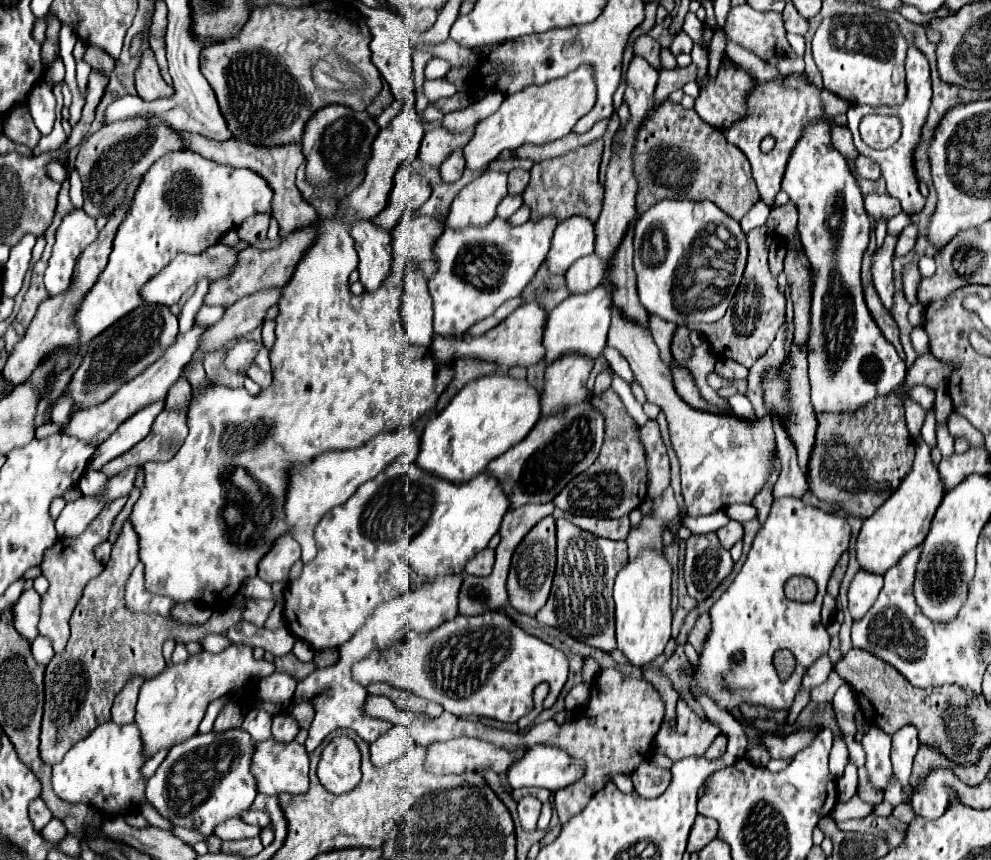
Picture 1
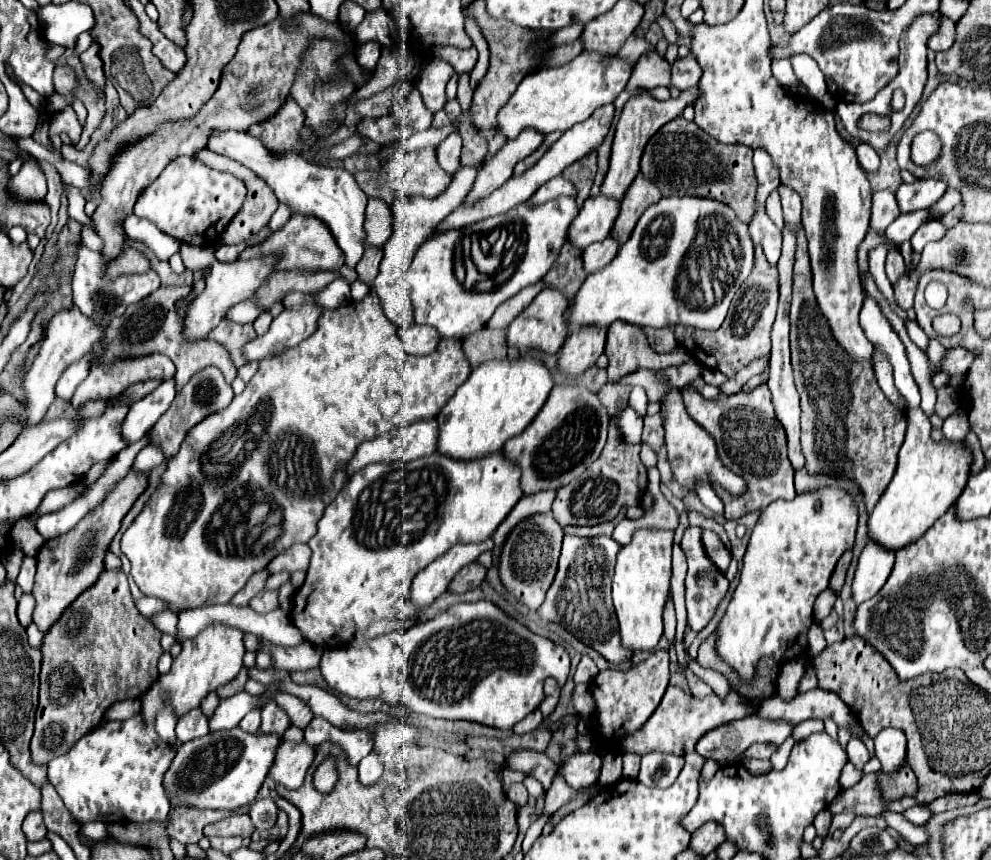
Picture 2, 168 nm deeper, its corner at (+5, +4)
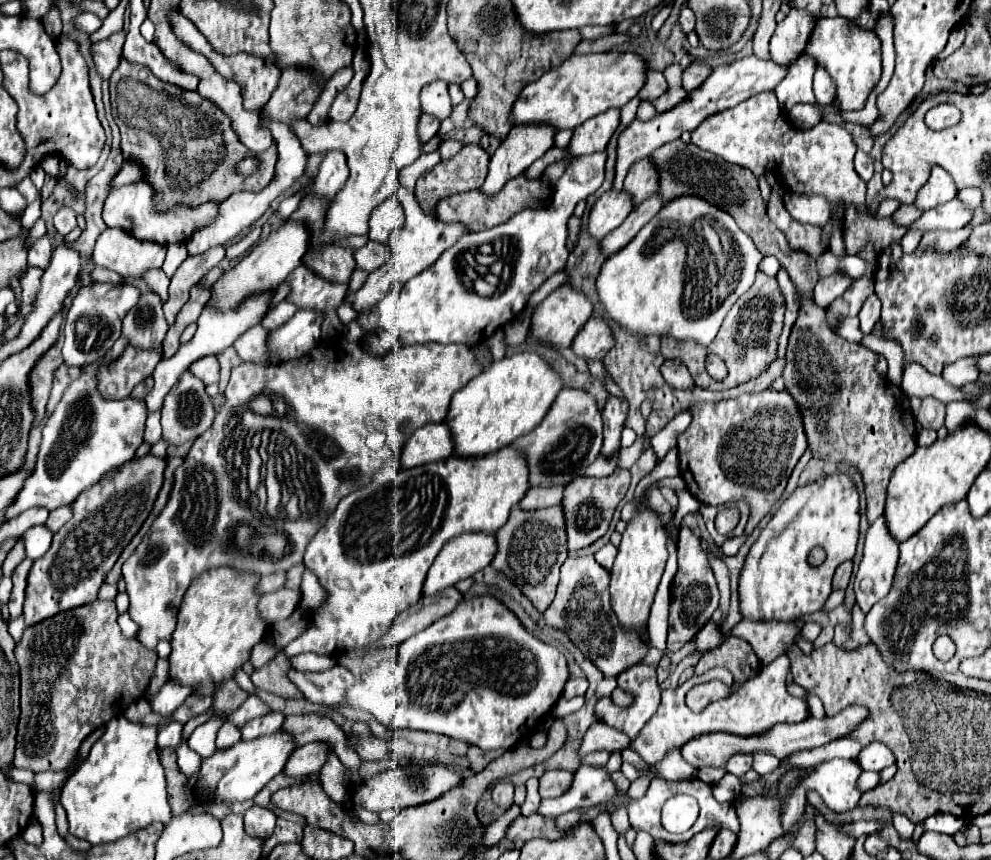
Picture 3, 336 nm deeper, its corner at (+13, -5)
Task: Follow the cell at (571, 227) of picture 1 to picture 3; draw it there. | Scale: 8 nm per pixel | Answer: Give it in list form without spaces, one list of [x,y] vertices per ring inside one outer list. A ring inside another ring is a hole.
[[[607,191],[601,199],[597,199],[597,203],[589,213],[587,233],[595,241],[601,241],[607,233],[611,233],[615,227],[623,223],[623,219],[631,213],[631,209],[633,205],[631,205],[631,199],[625,195],[625,191],[621,193]]]

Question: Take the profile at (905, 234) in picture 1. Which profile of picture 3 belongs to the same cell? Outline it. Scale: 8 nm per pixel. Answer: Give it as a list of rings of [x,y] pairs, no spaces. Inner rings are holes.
[[[963,227],[957,231],[929,231],[921,237],[915,253],[925,253],[927,247],[935,249],[935,251],[951,251],[957,249],[957,245],[961,245],[971,233],[971,227]]]

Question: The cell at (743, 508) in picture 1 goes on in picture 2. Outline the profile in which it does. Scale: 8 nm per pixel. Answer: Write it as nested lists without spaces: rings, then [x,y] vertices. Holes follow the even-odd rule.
[[[697,482],[695,486],[697,486],[695,492],[697,492],[699,500],[703,502],[703,506],[707,506],[709,510],[713,510],[715,514],[723,514],[723,504],[721,504],[719,496],[713,492],[713,488],[711,488],[711,486],[705,486],[703,482],[701,482],[701,484]]]

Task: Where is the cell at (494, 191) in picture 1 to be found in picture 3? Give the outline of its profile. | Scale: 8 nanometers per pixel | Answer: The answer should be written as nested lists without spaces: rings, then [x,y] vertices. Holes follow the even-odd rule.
[[[521,125],[521,127],[513,127],[509,131],[509,135],[501,141],[501,145],[495,151],[495,155],[489,161],[487,179],[481,185],[481,193],[485,193],[485,195],[499,193],[509,179],[519,177],[535,159],[539,159],[549,147],[553,147],[553,137],[555,137],[555,129],[549,127],[549,125]]]

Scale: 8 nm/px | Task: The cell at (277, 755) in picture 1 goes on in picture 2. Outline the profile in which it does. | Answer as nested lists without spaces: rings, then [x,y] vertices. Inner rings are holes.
[[[285,740],[283,744],[279,744],[275,762],[269,770],[269,778],[273,778],[277,784],[283,784],[285,788],[299,788],[303,784],[307,768],[315,758],[315,750],[317,748],[307,742]]]

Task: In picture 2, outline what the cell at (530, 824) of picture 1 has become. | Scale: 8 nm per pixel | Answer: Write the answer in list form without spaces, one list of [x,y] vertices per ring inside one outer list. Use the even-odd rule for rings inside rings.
[[[521,782],[517,784],[511,784],[509,790],[507,790],[507,798],[511,802],[517,802],[519,806],[525,806],[527,804],[527,792],[525,792],[525,786]]]

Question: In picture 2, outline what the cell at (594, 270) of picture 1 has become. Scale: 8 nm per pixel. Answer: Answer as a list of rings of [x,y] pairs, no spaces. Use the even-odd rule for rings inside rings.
[[[609,234],[605,240],[595,242],[591,246],[587,246],[583,250],[583,262],[585,262],[585,270],[587,274],[601,270],[603,266],[607,266],[619,252],[619,242],[613,234]]]

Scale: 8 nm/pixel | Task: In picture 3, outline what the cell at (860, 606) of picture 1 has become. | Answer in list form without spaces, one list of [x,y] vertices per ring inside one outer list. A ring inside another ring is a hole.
[[[879,517],[867,529],[865,547],[863,547],[863,559],[859,563],[859,569],[857,569],[857,575],[855,575],[855,583],[853,583],[857,605],[863,609],[863,613],[867,613],[881,597],[885,597],[889,593],[891,583],[893,583],[893,575],[895,575],[895,567],[897,567],[897,559],[899,559],[899,545],[897,545],[897,541],[893,541],[889,537],[885,519]]]

